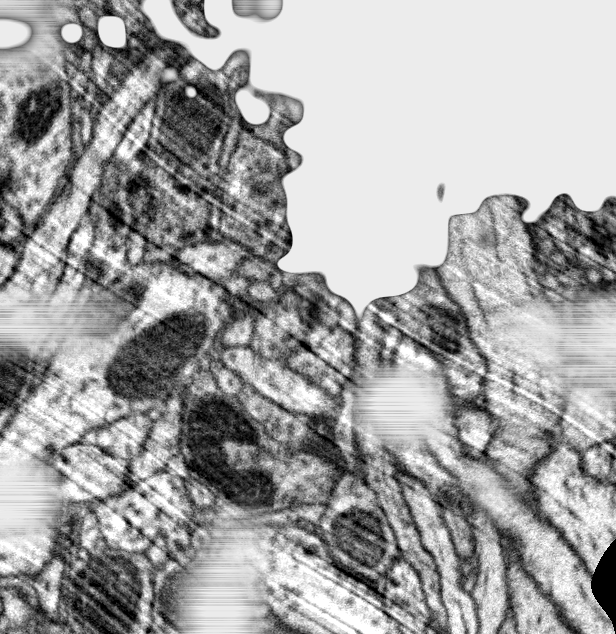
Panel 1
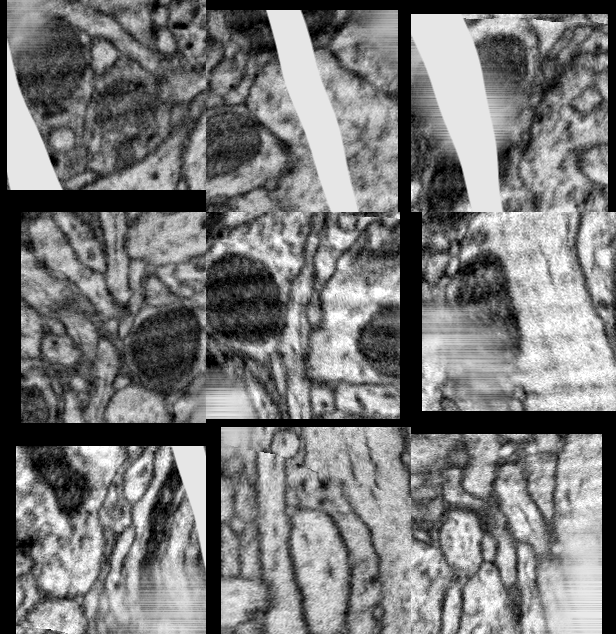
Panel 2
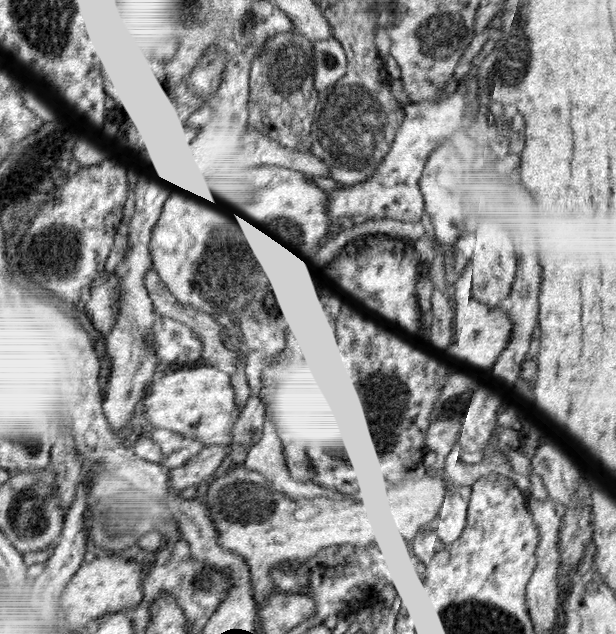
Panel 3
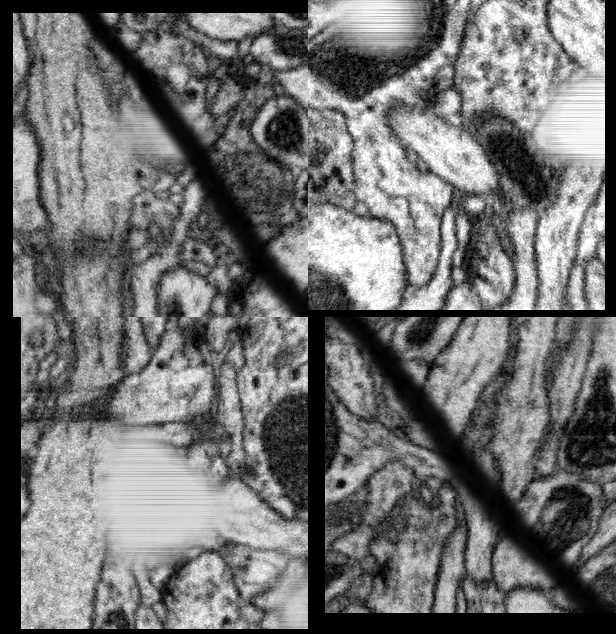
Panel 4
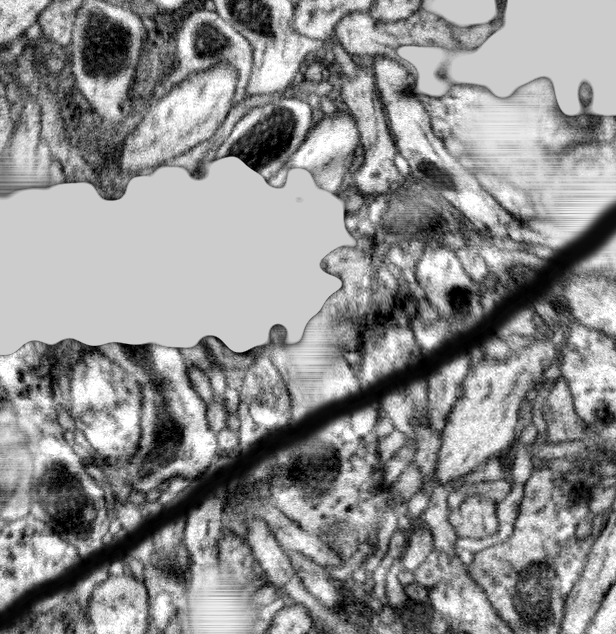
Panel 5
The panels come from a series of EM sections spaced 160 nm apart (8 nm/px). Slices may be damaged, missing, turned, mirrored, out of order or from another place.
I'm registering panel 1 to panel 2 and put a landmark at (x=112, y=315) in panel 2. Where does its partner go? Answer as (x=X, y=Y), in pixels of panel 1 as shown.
(x=49, y=551)

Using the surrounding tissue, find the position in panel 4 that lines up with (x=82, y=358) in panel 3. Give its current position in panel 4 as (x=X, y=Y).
(x=538, y=389)

